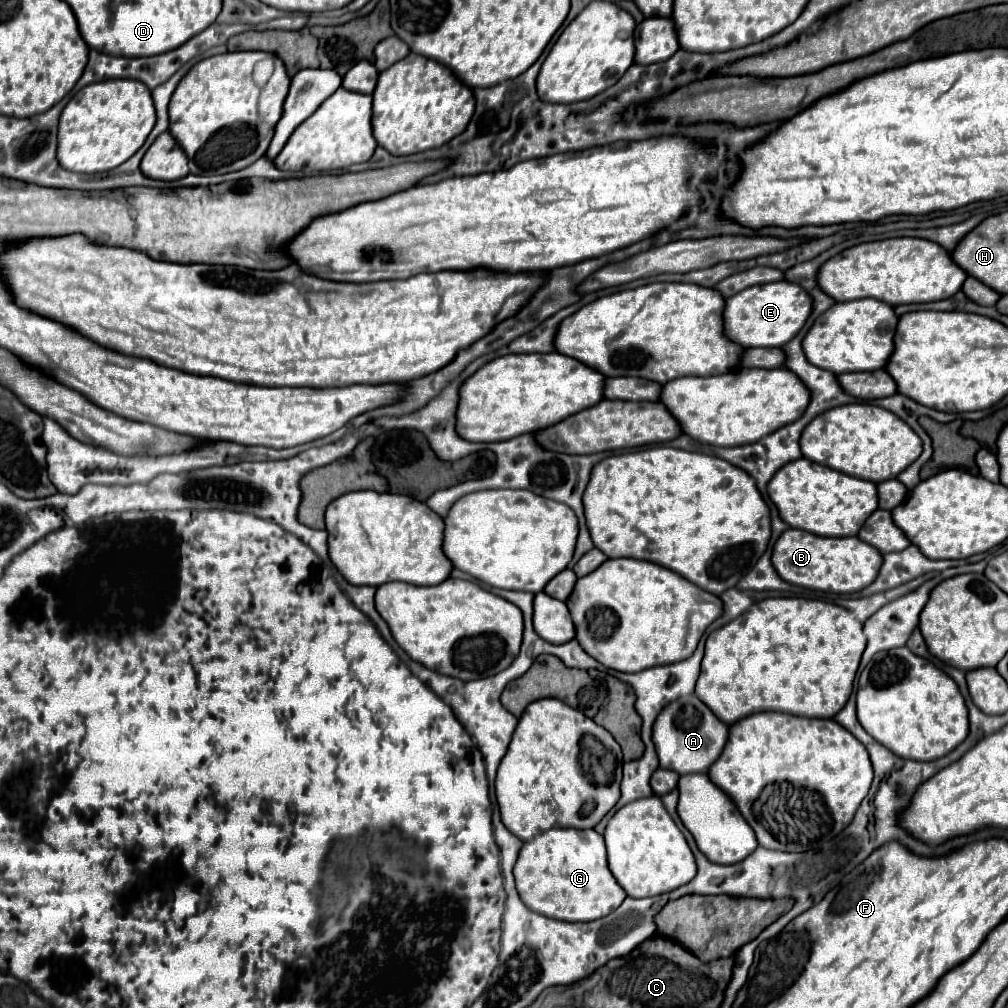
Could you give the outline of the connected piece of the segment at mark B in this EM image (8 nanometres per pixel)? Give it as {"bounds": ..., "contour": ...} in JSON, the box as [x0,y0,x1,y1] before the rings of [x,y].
{"bounds":[772,529,882,593],"contour":[[[802,529],[784,531],[772,553],[772,565],[784,581],[832,593],[862,591],[872,583],[872,579],[876,579],[882,563],[882,553],[858,537],[816,537]]]}

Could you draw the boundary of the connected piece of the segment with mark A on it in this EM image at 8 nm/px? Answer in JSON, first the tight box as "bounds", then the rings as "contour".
{"bounds":[652,695,728,775],"contour":[[[688,695],[670,703],[658,715],[652,739],[662,769],[676,771],[678,775],[706,773],[708,767],[718,759],[720,751],[724,749],[724,743],[728,739],[728,725],[716,719],[716,715],[712,715],[712,711],[696,695]]]}

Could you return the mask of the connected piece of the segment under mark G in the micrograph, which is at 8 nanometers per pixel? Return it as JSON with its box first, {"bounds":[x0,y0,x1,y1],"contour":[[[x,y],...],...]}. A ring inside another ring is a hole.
{"bounds":[516,829,626,921],"contour":[[[552,829],[524,843],[516,861],[516,889],[528,909],[560,921],[594,921],[622,905],[626,891],[606,865],[604,837],[594,829]]]}

